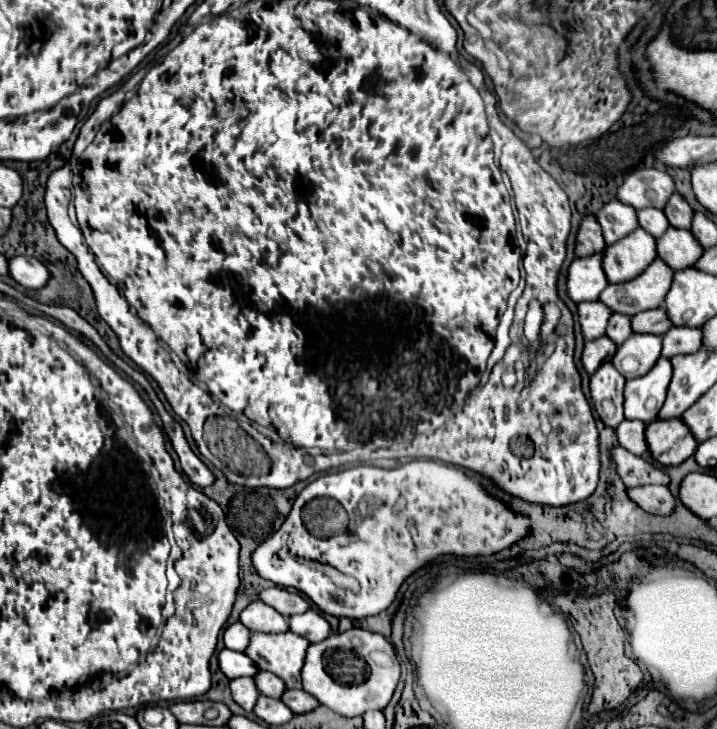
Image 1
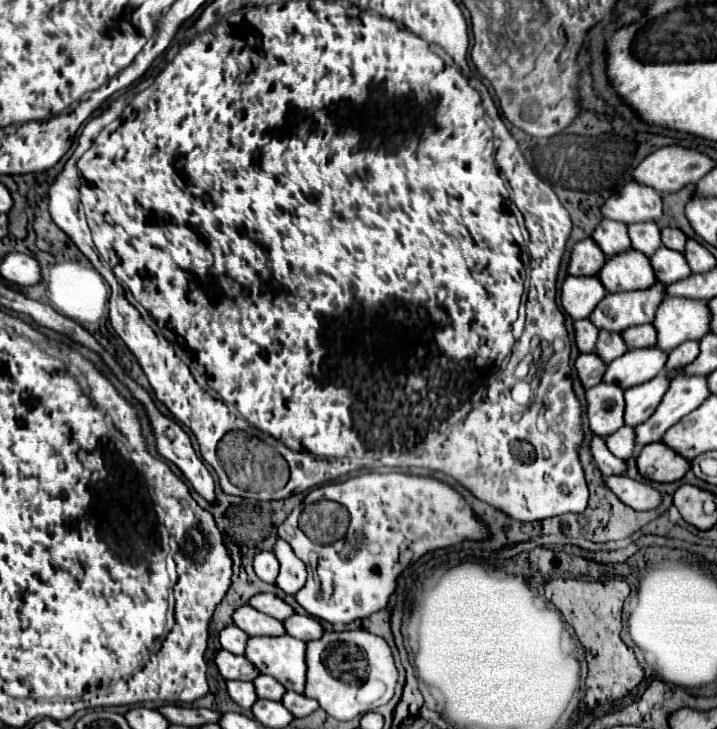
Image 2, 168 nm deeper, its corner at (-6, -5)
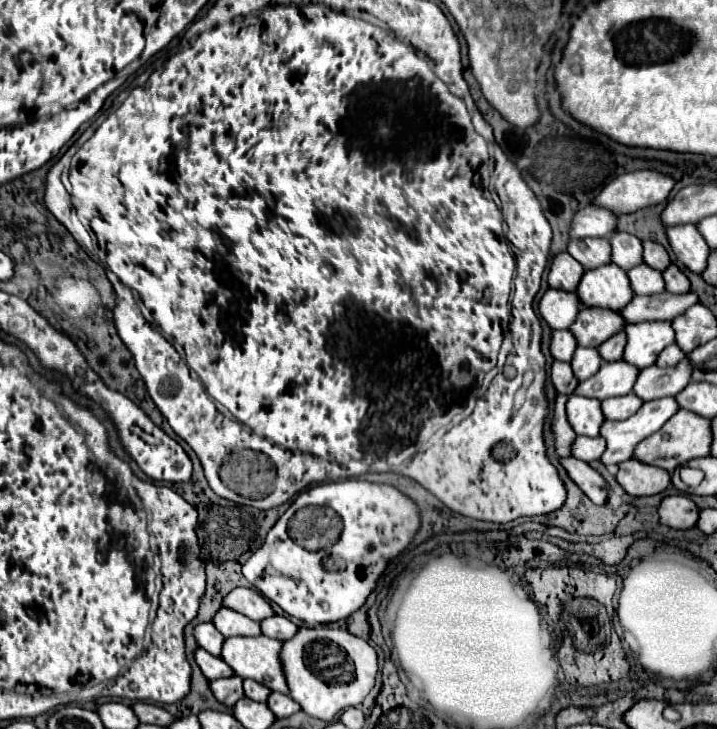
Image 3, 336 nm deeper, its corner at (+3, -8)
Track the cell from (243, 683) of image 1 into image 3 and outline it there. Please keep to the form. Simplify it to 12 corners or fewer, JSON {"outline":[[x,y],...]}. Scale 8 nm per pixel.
{"outline":[[241,677],[211,681],[211,691],[227,707],[243,693]]}

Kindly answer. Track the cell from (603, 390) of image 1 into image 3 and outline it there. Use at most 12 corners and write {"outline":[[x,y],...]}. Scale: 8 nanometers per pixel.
{"outline":[[575,393],[567,417],[575,433],[597,437],[605,421],[599,399]]}

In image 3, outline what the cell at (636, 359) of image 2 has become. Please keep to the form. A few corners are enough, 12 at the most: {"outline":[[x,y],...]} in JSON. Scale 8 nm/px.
{"outline":[[605,363],[575,393],[601,401],[633,391],[639,369]]}

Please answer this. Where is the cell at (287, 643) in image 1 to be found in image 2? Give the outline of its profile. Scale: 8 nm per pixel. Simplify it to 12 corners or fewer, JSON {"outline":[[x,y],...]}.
{"outline":[[248,638],[244,656],[286,690],[304,692],[306,642]]}

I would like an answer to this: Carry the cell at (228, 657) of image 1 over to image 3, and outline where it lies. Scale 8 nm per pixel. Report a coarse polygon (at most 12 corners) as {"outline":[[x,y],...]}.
{"outline":[[197,649],[195,661],[209,681],[233,677],[221,657]]}

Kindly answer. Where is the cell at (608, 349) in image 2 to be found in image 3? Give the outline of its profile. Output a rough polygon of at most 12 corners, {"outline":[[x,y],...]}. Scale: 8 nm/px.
{"outline":[[579,347],[571,361],[581,381],[599,371],[603,359],[595,347]]}

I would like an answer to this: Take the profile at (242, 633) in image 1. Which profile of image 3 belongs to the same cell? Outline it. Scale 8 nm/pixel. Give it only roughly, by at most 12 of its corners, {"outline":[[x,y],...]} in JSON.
{"outline":[[213,623],[195,627],[199,647],[211,655],[219,655],[225,637]]}

